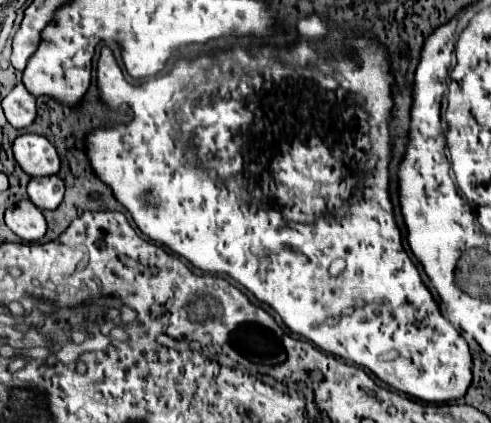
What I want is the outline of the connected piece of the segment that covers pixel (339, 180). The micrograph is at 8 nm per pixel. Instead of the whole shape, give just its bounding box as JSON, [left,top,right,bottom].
[86,16,472,402]

